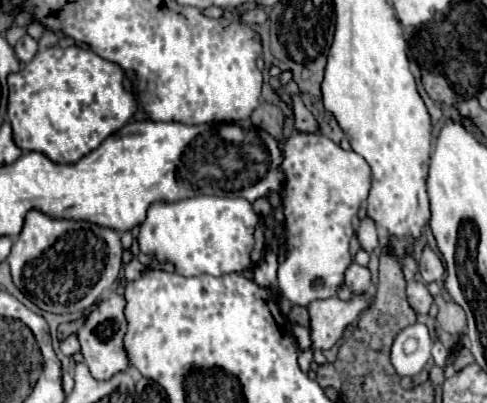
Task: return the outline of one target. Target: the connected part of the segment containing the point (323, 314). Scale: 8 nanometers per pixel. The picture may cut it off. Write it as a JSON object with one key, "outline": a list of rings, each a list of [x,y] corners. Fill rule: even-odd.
{"outline":[[[353,295],[349,301],[339,297],[311,301],[309,303],[309,335],[311,347],[299,353],[299,367],[307,373],[309,361],[313,361],[313,351],[331,349],[343,335],[345,327],[351,325],[363,309],[371,303],[369,295]]]}

